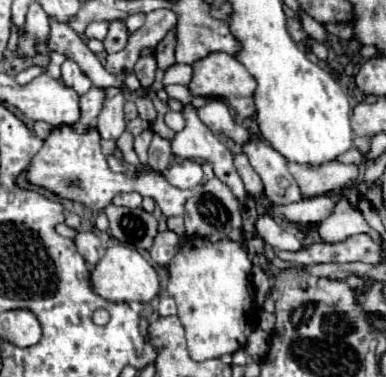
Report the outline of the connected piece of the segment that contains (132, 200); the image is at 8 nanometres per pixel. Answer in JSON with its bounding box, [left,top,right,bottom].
[113,193,143,209]

